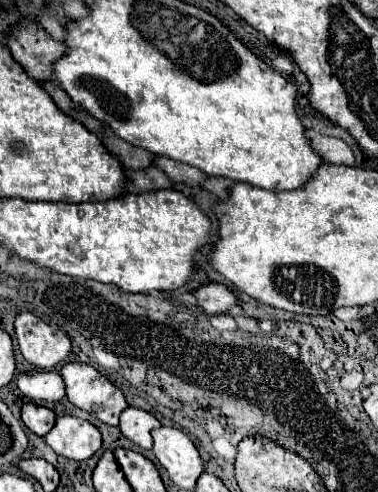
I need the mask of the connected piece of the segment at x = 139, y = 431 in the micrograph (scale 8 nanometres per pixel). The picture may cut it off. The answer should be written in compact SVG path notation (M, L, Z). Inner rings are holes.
M127 407L121 413L121 423L119 429L121 433L133 441L135 445L139 445L141 449L151 449L153 439L151 439L151 429L159 427L161 423L147 411L143 409L135 409L135 407Z

